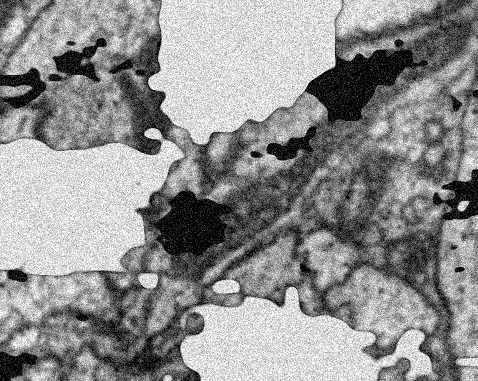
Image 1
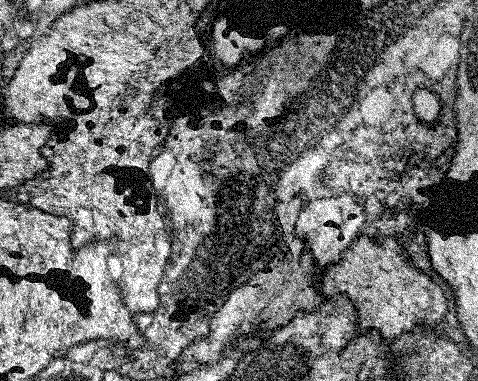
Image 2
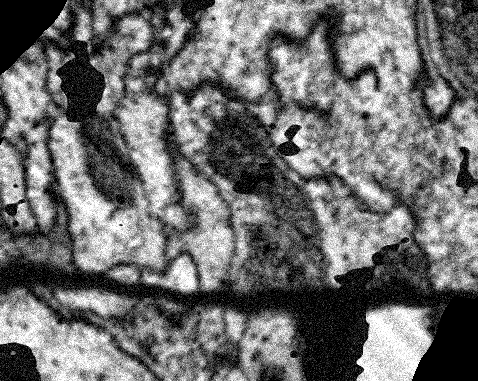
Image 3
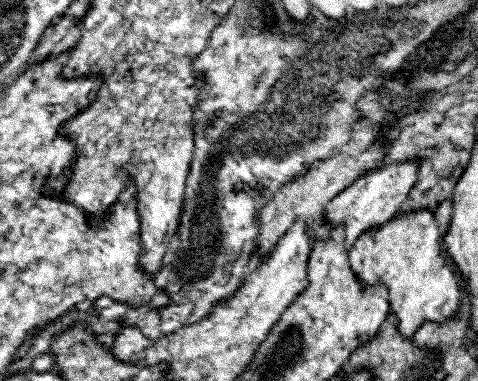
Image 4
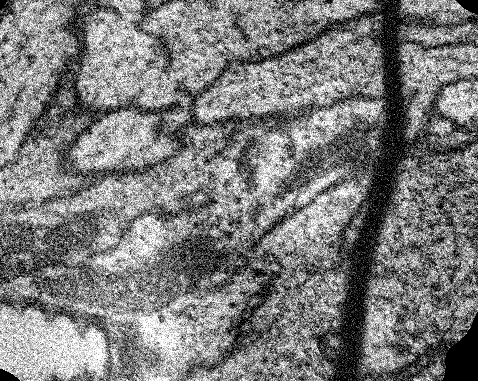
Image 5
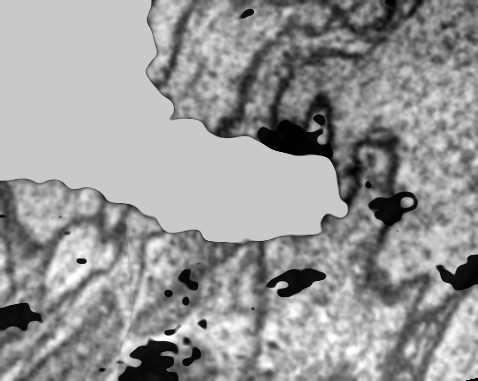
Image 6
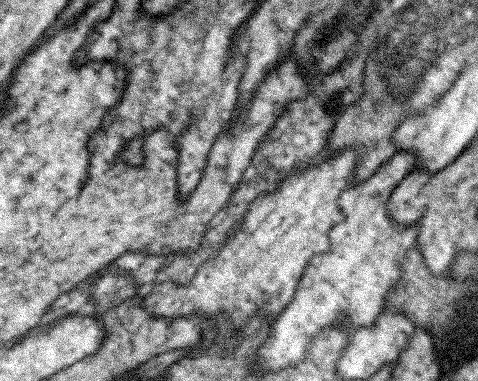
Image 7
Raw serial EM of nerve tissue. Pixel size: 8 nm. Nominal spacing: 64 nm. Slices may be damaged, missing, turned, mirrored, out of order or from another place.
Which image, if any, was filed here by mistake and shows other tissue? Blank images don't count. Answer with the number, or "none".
none

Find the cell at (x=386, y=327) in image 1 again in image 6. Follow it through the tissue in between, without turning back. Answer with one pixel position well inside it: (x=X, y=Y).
(x=46, y=194)

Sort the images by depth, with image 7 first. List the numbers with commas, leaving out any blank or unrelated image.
7, 6, 5, 4, 3, 2, 1

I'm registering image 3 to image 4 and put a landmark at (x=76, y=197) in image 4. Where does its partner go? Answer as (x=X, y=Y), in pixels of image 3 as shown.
(x=308, y=53)

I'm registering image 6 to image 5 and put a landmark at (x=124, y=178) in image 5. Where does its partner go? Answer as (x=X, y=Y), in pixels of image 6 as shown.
(x=109, y=261)

